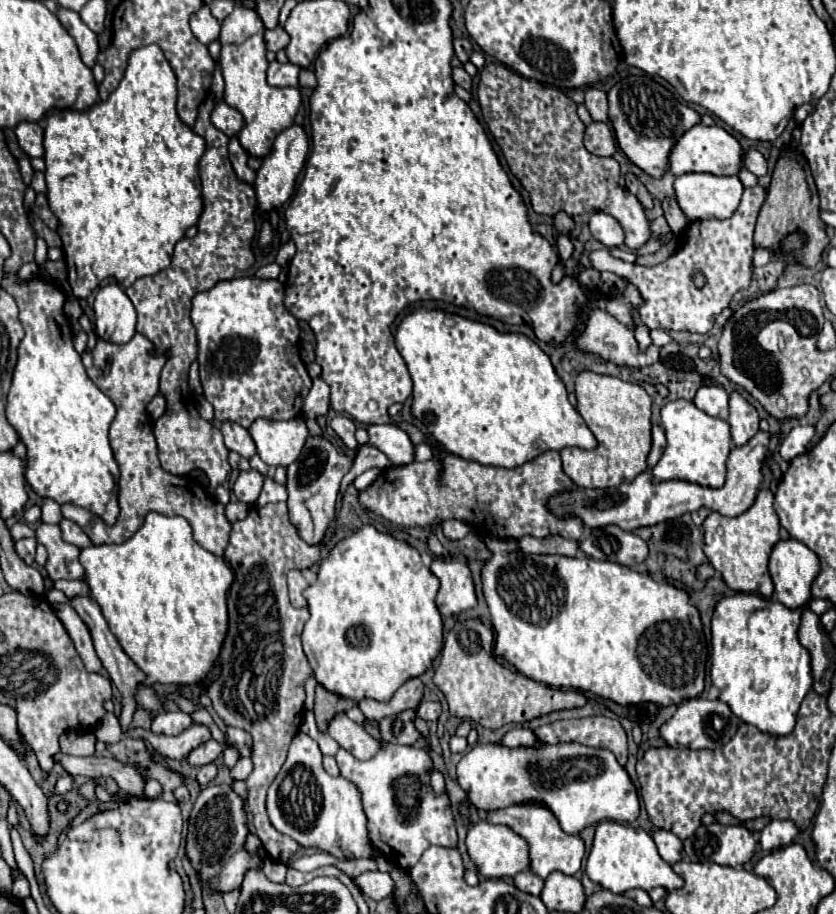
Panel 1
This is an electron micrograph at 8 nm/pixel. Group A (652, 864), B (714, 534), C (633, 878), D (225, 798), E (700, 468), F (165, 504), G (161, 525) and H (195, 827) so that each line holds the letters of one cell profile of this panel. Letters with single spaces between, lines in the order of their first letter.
A C
B
D H
E
F
G

